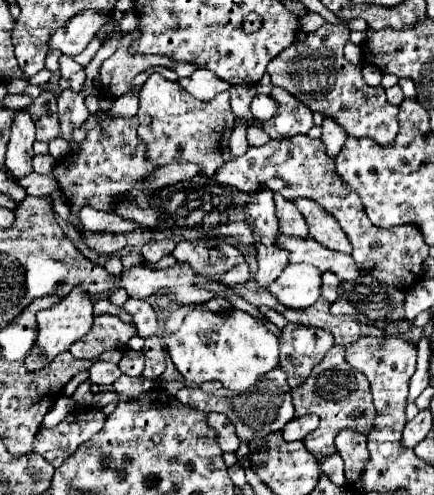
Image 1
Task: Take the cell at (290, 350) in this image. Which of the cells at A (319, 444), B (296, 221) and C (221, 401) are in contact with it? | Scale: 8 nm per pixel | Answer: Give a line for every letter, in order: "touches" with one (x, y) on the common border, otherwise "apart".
A: touches (312, 368)
B: apart
C: touches (286, 375)

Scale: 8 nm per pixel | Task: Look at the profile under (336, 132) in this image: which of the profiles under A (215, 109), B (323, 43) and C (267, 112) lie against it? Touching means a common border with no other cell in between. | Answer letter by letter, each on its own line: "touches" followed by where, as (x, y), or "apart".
A: apart
B: touches (338, 124)
C: apart

